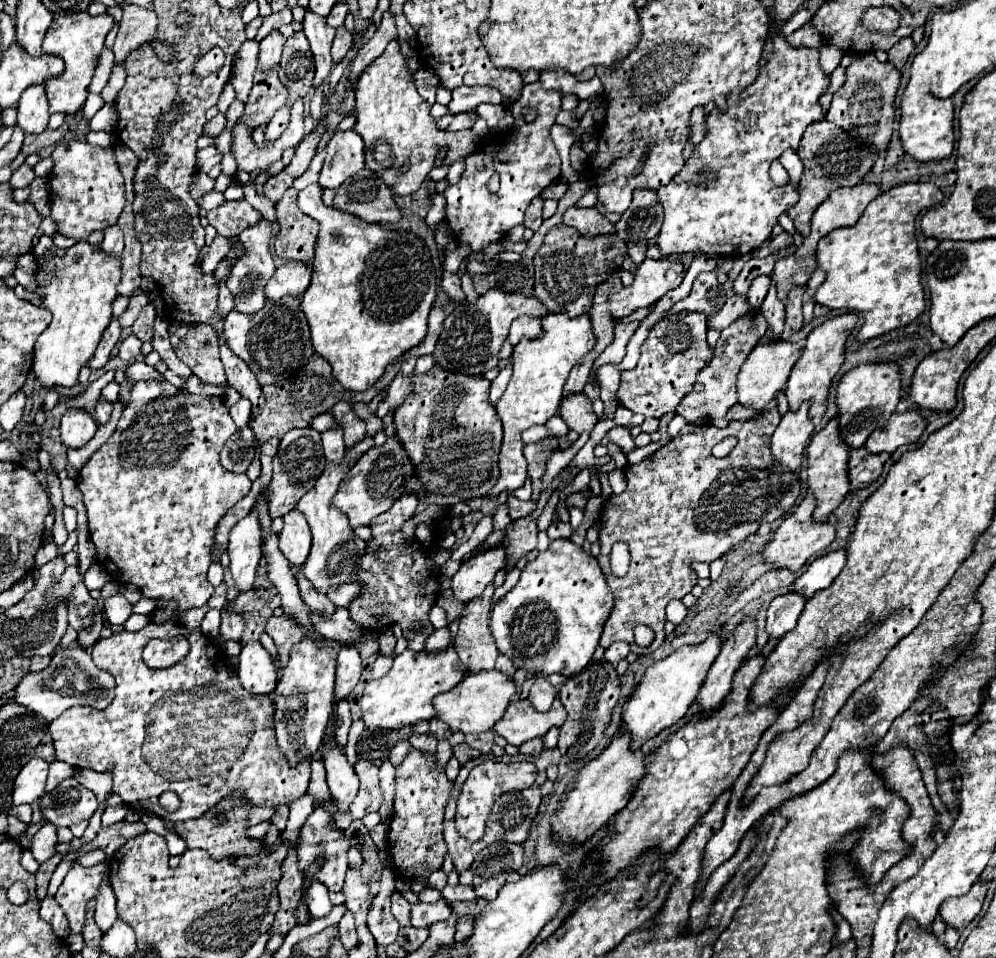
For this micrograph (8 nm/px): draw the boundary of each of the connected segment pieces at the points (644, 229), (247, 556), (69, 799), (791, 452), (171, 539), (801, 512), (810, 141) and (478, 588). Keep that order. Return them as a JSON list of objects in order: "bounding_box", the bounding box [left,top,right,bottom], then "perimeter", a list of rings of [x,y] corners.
[{"bounding_box":[615,190,663,244],"perimeter":[[[635,190],[633,192],[633,202],[631,206],[621,214],[621,220],[615,224],[615,236],[625,240],[625,244],[637,244],[637,242],[645,242],[645,240],[651,240],[659,234],[659,228],[661,228],[661,222],[663,222],[663,208],[659,204],[659,198],[657,198],[657,192],[655,190]]]},{"bounding_box":[227,512,261,590],"perimeter":[[[251,512],[241,522],[237,522],[237,526],[229,534],[227,552],[231,558],[229,570],[233,574],[237,590],[251,590],[257,564],[261,560],[261,526],[257,520],[257,512]]]},{"bounding_box":[39,778,97,826],"perimeter":[[[67,778],[55,790],[39,798],[45,820],[55,826],[71,826],[79,820],[89,820],[97,806],[95,794],[83,788],[75,778]]]},{"bounding_box":[771,402,815,470],"perimeter":[[[803,402],[797,412],[787,412],[771,436],[771,454],[789,470],[797,470],[803,460],[803,450],[815,430],[807,416],[809,402]]]},{"bounding_box":[77,380,251,620],"perimeter":[[[141,380],[133,386],[131,398],[123,410],[123,416],[117,422],[117,428],[113,436],[89,458],[89,462],[83,466],[77,478],[77,486],[83,494],[83,502],[87,508],[87,518],[89,518],[89,530],[91,530],[91,540],[97,550],[97,560],[103,564],[103,568],[115,578],[123,580],[125,584],[133,584],[141,590],[145,598],[153,598],[157,602],[157,608],[165,608],[167,602],[175,602],[175,614],[173,620],[179,620],[183,612],[189,608],[199,608],[203,606],[209,596],[213,594],[213,586],[207,582],[207,568],[211,564],[211,548],[215,544],[215,526],[217,522],[225,516],[225,512],[235,506],[241,498],[245,498],[251,490],[251,480],[245,474],[233,474],[227,472],[221,462],[219,462],[219,452],[221,446],[229,440],[229,436],[235,432],[235,424],[229,416],[229,408],[223,404],[221,396],[193,396],[183,388],[175,388],[171,382],[163,380]]]},{"bounding_box":[759,496,835,572],"perimeter":[[[807,496],[799,506],[797,510],[787,516],[781,526],[775,530],[773,538],[763,546],[763,550],[759,552],[761,554],[761,560],[765,562],[767,568],[773,568],[773,570],[779,570],[779,568],[787,568],[791,572],[799,570],[813,554],[825,550],[833,536],[835,536],[835,528],[829,526],[829,524],[821,524],[821,522],[813,522],[811,520],[811,514],[813,514],[813,508],[815,508],[815,498],[813,496]]]},{"bounding_box":[787,120,877,236],"perimeter":[[[821,120],[819,124],[809,124],[809,128],[805,130],[803,138],[801,138],[801,146],[797,150],[799,158],[805,164],[801,182],[799,182],[799,202],[789,206],[787,214],[793,220],[797,232],[801,232],[803,236],[809,234],[811,228],[811,216],[815,212],[815,208],[829,198],[829,194],[837,188],[845,188],[845,186],[857,186],[863,180],[863,172],[869,172],[877,152],[871,152],[867,146],[857,146],[859,142],[853,140],[849,134],[845,134],[843,130],[839,130],[835,124]]]},{"bounding_box":[451,546,505,602],"perimeter":[[[495,546],[489,550],[475,550],[473,556],[469,556],[469,560],[461,562],[461,568],[453,576],[451,582],[453,598],[469,602],[471,598],[481,596],[485,586],[493,582],[493,576],[503,566],[505,566],[503,546]]]}]

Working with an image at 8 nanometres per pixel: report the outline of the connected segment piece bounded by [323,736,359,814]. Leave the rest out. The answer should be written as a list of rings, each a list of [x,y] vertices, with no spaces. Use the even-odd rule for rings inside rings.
[[[325,736],[323,738],[323,764],[327,770],[327,784],[333,796],[333,802],[339,812],[349,812],[349,804],[353,802],[357,788],[359,788],[359,778],[353,770],[353,766],[347,762],[345,754],[337,746],[335,738]]]

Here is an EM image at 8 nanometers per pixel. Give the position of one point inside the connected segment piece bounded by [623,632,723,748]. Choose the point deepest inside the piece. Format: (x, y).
(667, 689)

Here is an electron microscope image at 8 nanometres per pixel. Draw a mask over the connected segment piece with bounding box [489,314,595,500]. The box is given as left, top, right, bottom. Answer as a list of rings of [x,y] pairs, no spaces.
[[[547,314],[543,318],[543,330],[545,336],[541,340],[529,340],[523,338],[511,354],[513,362],[513,376],[509,380],[507,390],[495,404],[495,410],[503,422],[503,444],[499,452],[499,486],[489,494],[493,500],[499,490],[515,492],[519,486],[523,486],[527,478],[527,462],[523,456],[525,442],[521,440],[523,430],[545,424],[551,416],[557,414],[563,394],[563,384],[571,372],[571,368],[593,348],[595,336],[591,332],[591,320],[589,314],[569,318],[565,314]]]

